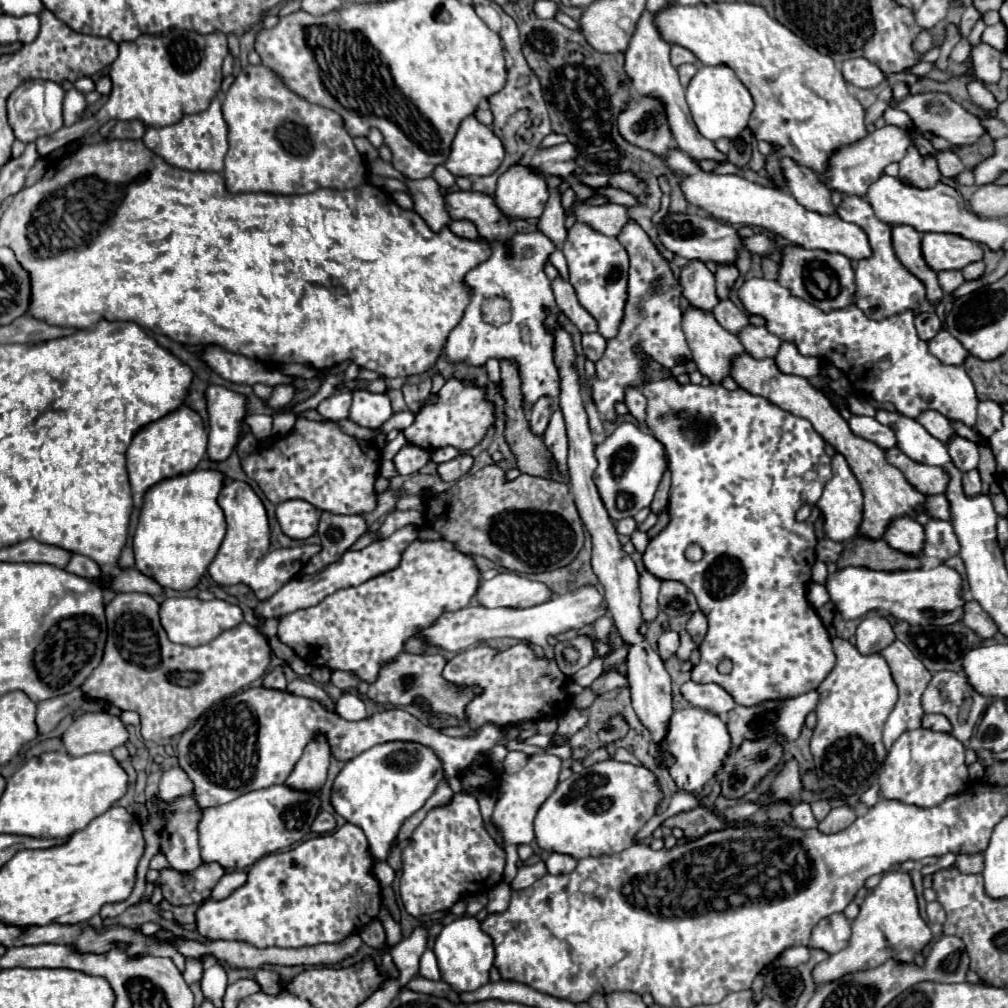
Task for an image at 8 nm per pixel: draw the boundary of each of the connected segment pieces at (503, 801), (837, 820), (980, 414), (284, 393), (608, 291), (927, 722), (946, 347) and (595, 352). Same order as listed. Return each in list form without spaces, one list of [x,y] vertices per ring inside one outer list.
[[[535,754],[535,756],[529,756],[529,762],[525,764],[523,770],[519,770],[515,774],[509,774],[509,776],[505,774],[501,778],[503,796],[495,804],[493,822],[495,822],[495,826],[501,828],[503,840],[507,844],[507,864],[505,864],[505,876],[503,876],[507,882],[511,882],[515,878],[515,874],[517,874],[517,862],[519,862],[519,858],[515,858],[515,848],[519,844],[531,844],[535,840],[535,830],[533,830],[535,814],[537,814],[539,806],[557,788],[557,784],[559,784],[559,772],[561,772],[561,760],[557,756]]]
[[[839,806],[839,808],[833,808],[827,818],[823,822],[819,822],[819,830],[823,834],[833,834],[847,828],[853,820],[855,820],[855,810],[849,808],[849,806]]]
[[[993,400],[979,402],[975,430],[987,440],[995,430],[1001,428],[1001,416],[1003,416],[1003,410],[997,402],[993,402]]]
[[[279,384],[279,386],[275,386],[273,388],[273,394],[271,394],[271,398],[267,400],[267,404],[271,406],[271,408],[283,408],[283,406],[287,406],[287,404],[291,404],[291,400],[295,398],[295,386],[293,384]]]
[[[573,224],[569,238],[563,246],[563,254],[569,266],[569,282],[573,284],[579,304],[599,322],[599,332],[609,340],[617,334],[623,318],[623,306],[627,298],[627,268],[629,256],[617,238],[603,236],[587,224]]]
[[[923,714],[923,728],[935,732],[951,732],[951,724],[943,714]]]
[[[941,330],[927,344],[929,344],[929,352],[937,356],[943,364],[963,364],[969,356],[963,344],[959,344],[959,340],[955,340],[955,336],[951,336],[947,330]]]
[[[599,332],[583,334],[583,336],[581,336],[583,352],[585,352],[585,356],[587,356],[589,360],[593,360],[593,362],[597,362],[597,360],[603,356],[603,352],[605,352],[605,344],[607,344],[607,340],[605,340]]]

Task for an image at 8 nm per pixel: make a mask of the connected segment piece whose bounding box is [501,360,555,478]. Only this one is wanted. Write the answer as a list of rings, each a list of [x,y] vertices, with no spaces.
[[[503,360],[501,362],[501,382],[503,382],[503,398],[505,398],[505,412],[507,412],[507,426],[505,426],[505,440],[509,442],[515,458],[517,458],[517,466],[523,474],[529,476],[539,476],[539,478],[549,478],[551,472],[555,470],[555,460],[551,456],[551,452],[547,452],[547,446],[543,442],[543,436],[535,436],[531,432],[529,420],[527,420],[527,412],[525,412],[525,404],[523,404],[523,392],[521,392],[521,380],[519,380],[519,368],[513,360]]]

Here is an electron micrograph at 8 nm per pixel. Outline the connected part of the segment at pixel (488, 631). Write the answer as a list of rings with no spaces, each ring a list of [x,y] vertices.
[[[583,586],[575,592],[563,594],[563,596],[555,596],[553,600],[533,606],[533,608],[483,608],[483,606],[475,606],[475,608],[461,608],[455,612],[445,612],[443,616],[439,616],[439,620],[435,620],[435,624],[423,628],[423,632],[419,632],[419,636],[425,640],[427,646],[437,646],[441,650],[451,650],[451,652],[461,652],[477,642],[485,642],[491,638],[515,638],[515,640],[523,640],[529,644],[539,644],[539,646],[547,646],[547,638],[549,636],[559,636],[565,630],[571,628],[583,628],[591,622],[595,622],[597,618],[601,618],[605,614],[605,602],[603,602],[603,594],[599,592],[599,588],[595,586]]]

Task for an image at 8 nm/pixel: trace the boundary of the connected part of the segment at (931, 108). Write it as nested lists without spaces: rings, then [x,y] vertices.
[[[927,92],[927,94],[907,96],[903,102],[897,102],[897,104],[891,102],[891,106],[907,112],[921,132],[931,132],[935,136],[941,136],[941,138],[949,140],[951,144],[955,144],[955,146],[971,146],[987,132],[987,128],[981,124],[981,120],[977,116],[973,116],[961,104],[957,104],[951,96],[941,94],[941,92]]]

